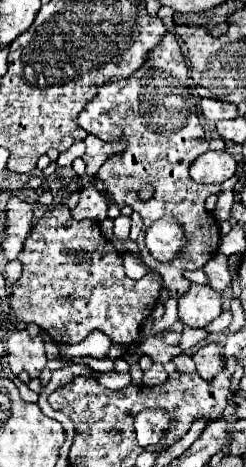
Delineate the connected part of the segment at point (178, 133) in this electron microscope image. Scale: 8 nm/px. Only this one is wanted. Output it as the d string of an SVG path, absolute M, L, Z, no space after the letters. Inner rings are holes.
M166 31L162 41L150 51L150 57L138 71L122 81L104 83L90 105L86 105L78 115L78 125L102 141L116 141L120 137L128 139L128 149L122 155L110 157L96 175L108 187L108 193L118 207L130 205L142 217L144 231L164 215L174 215L184 227L188 245L178 255L178 261L158 263L146 249L144 233L140 233L136 241L146 267L162 275L164 287L168 289L170 297L176 299L182 297L182 293L186 293L190 287L190 281L184 277L184 273L202 269L204 263L218 253L220 245L216 219L210 219L212 213L208 213L204 207L204 201L210 195L220 193L220 185L196 183L188 175L188 167L196 161L196 157L208 151L200 117L192 111L192 107L196 107L196 97L188 83L188 67L182 49L176 37ZM144 183L152 183L156 187L156 193L150 201L140 201L136 197Z

